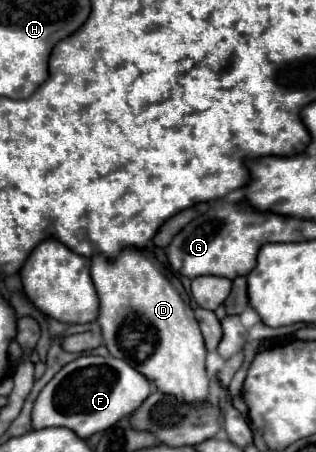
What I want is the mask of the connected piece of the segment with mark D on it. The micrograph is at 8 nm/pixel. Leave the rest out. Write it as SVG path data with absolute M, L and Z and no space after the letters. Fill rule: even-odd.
M124 249L124 253L120 253L114 261L110 263L102 255L92 257L92 281L100 297L98 323L102 329L104 345L108 347L110 355L126 359L136 371L140 371L150 381L150 385L156 391L168 393L170 397L176 397L180 403L204 403L208 399L210 383L204 369L206 347L182 283L176 279L172 271L160 267L148 253L140 249Z

